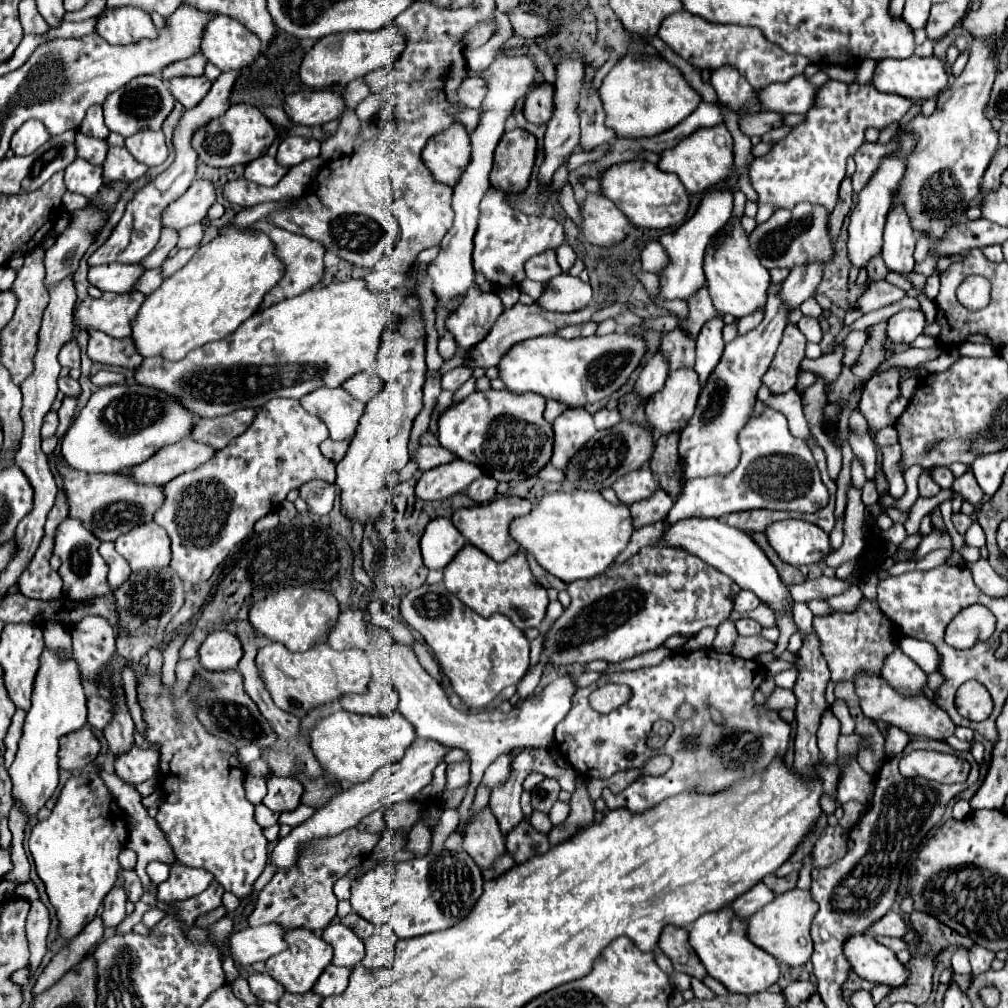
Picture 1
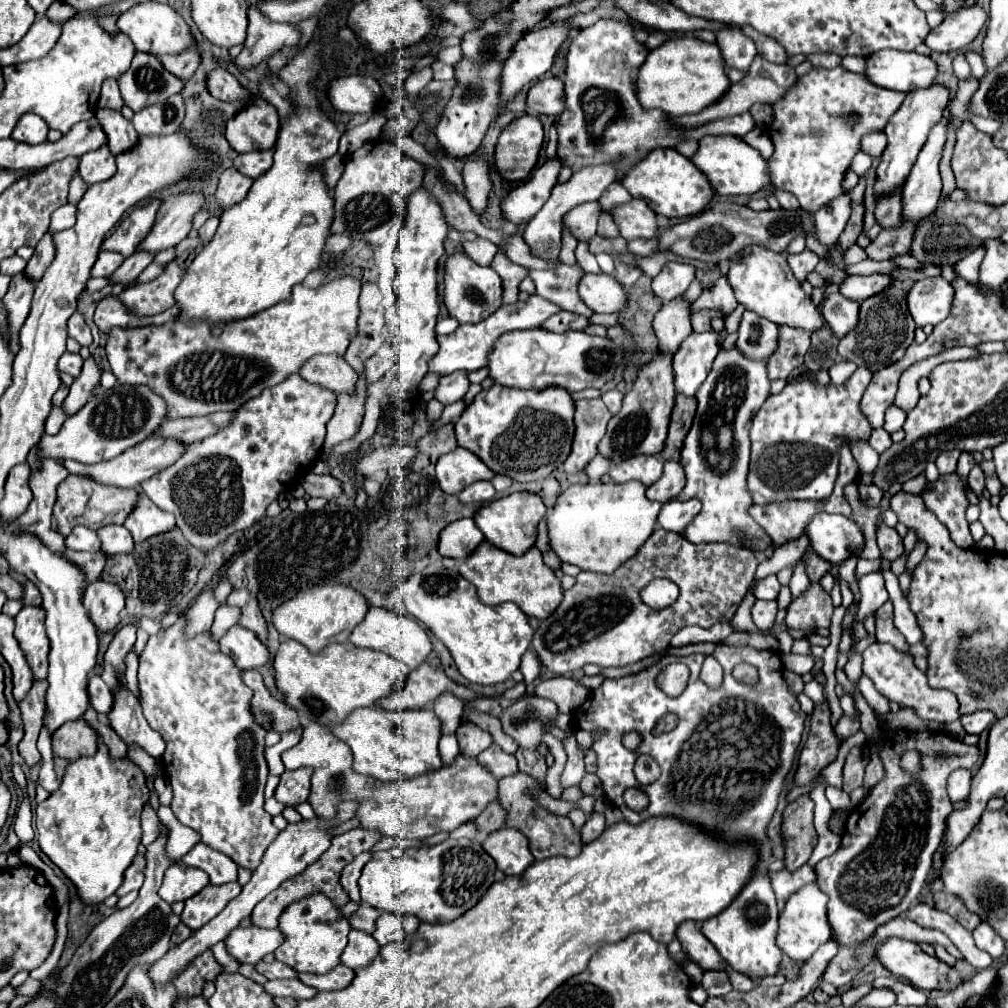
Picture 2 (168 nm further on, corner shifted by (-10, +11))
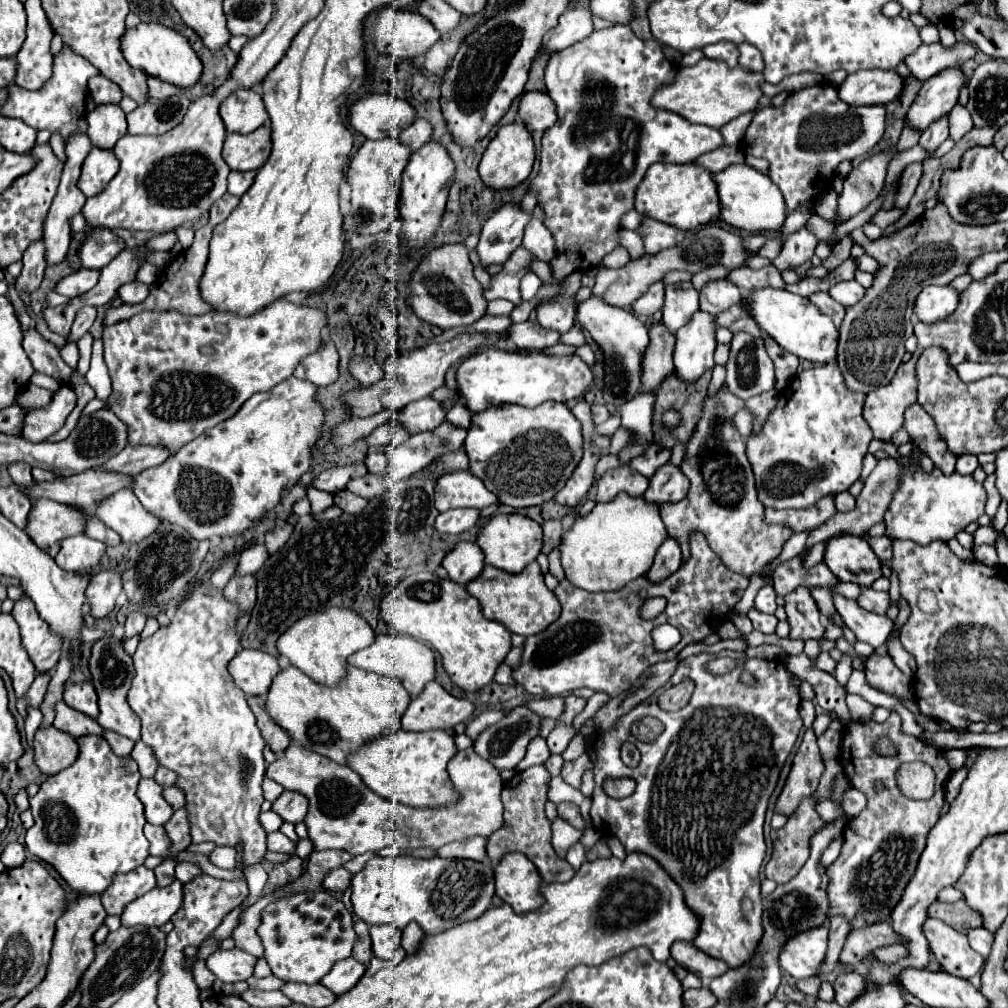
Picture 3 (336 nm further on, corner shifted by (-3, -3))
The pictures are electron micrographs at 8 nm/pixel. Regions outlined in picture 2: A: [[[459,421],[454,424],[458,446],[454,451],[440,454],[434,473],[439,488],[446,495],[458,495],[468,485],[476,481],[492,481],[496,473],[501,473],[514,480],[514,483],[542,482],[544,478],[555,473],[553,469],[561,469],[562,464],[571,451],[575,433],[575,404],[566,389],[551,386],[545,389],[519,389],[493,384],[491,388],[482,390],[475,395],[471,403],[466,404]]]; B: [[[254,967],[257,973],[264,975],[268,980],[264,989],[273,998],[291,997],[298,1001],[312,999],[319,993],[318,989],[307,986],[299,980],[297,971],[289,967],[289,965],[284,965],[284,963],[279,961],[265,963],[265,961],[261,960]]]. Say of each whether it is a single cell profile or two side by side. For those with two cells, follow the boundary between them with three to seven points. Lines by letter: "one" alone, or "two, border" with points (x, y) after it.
A: two, border (458, 446), (468, 448), (495, 474)
B: two, border (297, 978), (282, 979), (268, 980)

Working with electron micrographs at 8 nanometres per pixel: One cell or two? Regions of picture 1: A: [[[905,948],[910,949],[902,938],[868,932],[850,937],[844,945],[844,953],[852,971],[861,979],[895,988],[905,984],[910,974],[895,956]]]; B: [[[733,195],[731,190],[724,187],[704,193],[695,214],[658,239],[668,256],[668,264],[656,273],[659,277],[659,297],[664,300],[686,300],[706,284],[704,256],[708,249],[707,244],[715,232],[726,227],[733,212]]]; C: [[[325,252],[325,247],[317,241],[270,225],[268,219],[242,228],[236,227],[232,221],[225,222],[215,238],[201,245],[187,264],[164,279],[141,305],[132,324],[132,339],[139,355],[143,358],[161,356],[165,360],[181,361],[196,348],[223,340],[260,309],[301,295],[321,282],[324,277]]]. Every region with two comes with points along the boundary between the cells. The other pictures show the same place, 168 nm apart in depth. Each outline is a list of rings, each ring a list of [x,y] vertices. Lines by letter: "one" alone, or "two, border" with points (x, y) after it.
A: two, border (874, 935), (878, 942), (895, 953)
B: one
C: two, border (250, 226), (261, 230), (270, 239), (284, 268), (283, 275), (264, 296), (260, 308)

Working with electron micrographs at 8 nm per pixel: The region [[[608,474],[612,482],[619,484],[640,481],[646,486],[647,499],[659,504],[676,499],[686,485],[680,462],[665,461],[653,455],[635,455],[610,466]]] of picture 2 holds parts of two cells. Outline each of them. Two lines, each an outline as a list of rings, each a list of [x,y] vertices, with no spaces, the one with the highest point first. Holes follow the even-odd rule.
[[[635,455],[622,463],[610,466],[608,474],[615,483],[623,484],[635,480],[650,487],[661,477],[664,462],[664,459],[653,455]]]
[[[665,461],[661,477],[650,487],[646,487],[648,500],[659,504],[666,504],[682,493],[686,485],[686,475],[680,462]]]

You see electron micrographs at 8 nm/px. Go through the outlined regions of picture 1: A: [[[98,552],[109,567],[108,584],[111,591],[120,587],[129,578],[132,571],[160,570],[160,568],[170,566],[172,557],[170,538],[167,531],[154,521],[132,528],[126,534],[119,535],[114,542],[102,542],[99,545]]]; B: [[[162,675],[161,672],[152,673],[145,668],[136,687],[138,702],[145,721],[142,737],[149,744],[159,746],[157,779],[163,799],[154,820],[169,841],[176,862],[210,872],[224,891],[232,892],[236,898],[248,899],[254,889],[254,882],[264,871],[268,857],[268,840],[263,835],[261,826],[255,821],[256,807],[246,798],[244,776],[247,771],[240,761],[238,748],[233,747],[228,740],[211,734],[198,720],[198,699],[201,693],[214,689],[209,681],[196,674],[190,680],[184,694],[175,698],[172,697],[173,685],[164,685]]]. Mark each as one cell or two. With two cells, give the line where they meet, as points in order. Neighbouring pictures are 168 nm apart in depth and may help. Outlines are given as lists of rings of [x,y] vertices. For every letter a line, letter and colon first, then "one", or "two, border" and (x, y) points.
A: two, border (114, 542), (114, 549), (129, 564), (132, 570)
B: one

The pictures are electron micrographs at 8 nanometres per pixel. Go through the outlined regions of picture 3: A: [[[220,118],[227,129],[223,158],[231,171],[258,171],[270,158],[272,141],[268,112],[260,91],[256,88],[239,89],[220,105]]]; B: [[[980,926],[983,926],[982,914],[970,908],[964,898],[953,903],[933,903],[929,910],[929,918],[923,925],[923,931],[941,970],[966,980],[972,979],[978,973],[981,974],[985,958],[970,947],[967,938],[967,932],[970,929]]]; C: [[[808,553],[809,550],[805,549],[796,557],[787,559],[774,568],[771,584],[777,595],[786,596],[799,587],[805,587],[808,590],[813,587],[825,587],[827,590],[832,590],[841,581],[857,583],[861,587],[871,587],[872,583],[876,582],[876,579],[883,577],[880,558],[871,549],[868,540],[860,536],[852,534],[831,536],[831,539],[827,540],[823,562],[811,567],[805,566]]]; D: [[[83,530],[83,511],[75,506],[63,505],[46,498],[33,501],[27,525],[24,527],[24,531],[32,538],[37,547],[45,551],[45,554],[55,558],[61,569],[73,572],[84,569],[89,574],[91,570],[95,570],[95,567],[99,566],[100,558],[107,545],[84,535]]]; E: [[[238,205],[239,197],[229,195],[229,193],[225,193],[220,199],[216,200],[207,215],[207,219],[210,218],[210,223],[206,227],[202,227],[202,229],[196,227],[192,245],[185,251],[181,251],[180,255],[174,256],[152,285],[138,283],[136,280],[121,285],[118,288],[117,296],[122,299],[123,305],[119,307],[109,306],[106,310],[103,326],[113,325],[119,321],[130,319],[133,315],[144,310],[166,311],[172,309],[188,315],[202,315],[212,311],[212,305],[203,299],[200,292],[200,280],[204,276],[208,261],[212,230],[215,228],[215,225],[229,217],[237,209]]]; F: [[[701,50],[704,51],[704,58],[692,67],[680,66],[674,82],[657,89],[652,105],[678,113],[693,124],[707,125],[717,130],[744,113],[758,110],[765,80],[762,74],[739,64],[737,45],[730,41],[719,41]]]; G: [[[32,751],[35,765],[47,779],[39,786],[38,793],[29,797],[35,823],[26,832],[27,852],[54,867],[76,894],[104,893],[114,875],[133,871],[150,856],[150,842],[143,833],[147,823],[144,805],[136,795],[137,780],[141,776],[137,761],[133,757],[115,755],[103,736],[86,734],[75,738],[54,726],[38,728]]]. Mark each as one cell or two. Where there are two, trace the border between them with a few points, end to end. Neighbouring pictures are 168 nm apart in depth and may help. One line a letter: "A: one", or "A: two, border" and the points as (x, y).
A: two, border (269, 126), (262, 125), (256, 130), (246, 133), (227, 133)
B: two, border (929, 918), (939, 918), (966, 934)
C: two, border (822, 562), (830, 571), (840, 581)
D: two, border (82, 532), (65, 538), (60, 543), (55, 558)
E: two, border (149, 286), (140, 302), (123, 303)
F: two, border (704, 56), (723, 60), (730, 66), (739, 64)
G: two, border (76, 738), (77, 756), (67, 767), (47, 776)

